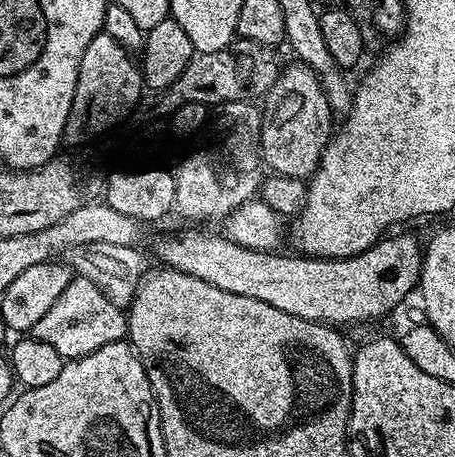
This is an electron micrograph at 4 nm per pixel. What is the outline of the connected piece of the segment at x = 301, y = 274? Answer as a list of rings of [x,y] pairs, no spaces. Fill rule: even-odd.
[[[189,231],[186,235],[165,235],[161,240],[158,241],[157,244],[154,245],[153,251],[158,255],[159,258],[162,259],[164,266],[171,271],[182,271],[183,273],[187,273],[193,277],[199,277],[199,281],[207,281],[207,285],[215,285],[217,289],[227,289],[227,293],[239,293],[239,297],[255,297],[255,301],[267,301],[267,305],[275,305],[275,309],[283,309],[283,313],[291,313],[295,317],[303,317],[304,319],[310,319],[311,321],[315,321],[316,323],[328,323],[330,325],[342,325],[341,323],[365,323],[368,319],[381,319],[384,317],[388,311],[393,311],[397,306],[400,305],[401,302],[404,301],[405,298],[408,297],[409,294],[414,294],[415,288],[420,284],[421,281],[421,261],[423,258],[423,243],[422,240],[417,240],[413,235],[393,235],[397,233],[389,233],[384,237],[377,240],[375,245],[371,245],[366,249],[363,253],[359,253],[358,255],[352,255],[351,257],[347,257],[346,259],[314,259],[312,257],[306,257],[300,253],[292,253],[293,255],[281,255],[282,253],[278,253],[277,251],[256,251],[255,249],[247,249],[243,245],[239,245],[235,241],[231,241],[228,237],[224,237],[222,234],[218,235],[207,235],[203,231]]]

